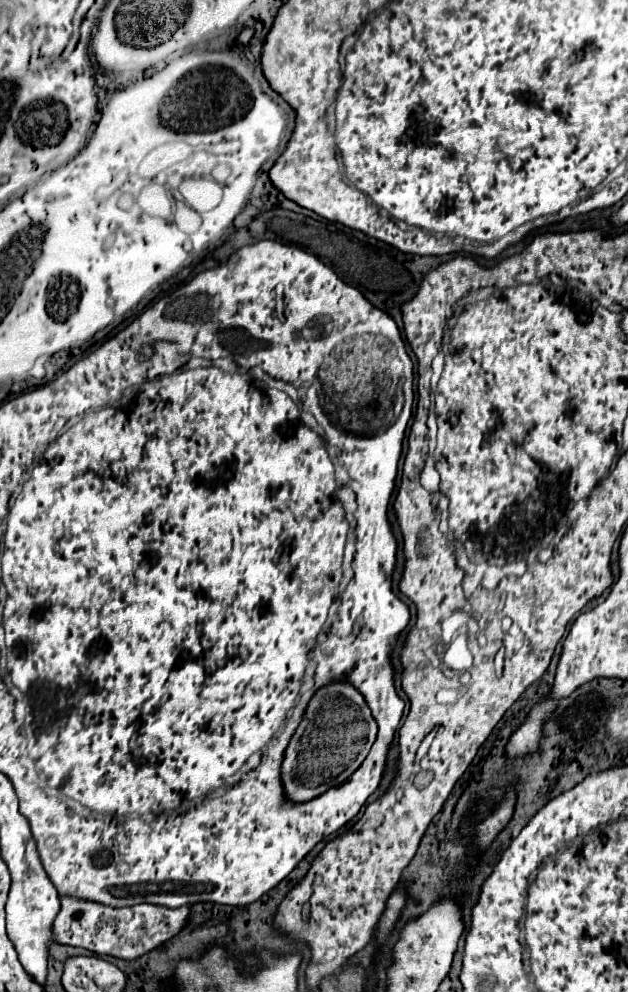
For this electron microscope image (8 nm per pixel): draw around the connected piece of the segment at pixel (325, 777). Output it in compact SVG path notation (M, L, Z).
M342 680L322 686L310 700L306 714L286 748L282 762L286 796L294 802L306 802L320 796L328 788L346 782L362 764L374 740L376 722L360 692Z

